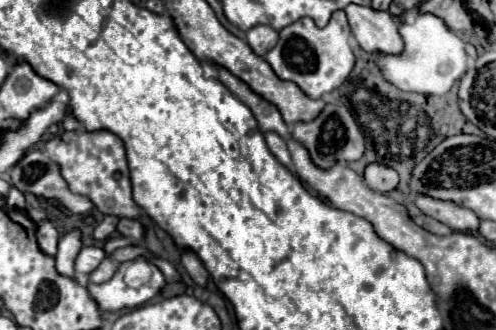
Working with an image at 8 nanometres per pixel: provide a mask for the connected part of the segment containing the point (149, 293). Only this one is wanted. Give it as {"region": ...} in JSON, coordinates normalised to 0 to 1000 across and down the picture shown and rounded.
{"region":[[[260,791],[256,797],[244,797],[236,827],[204,858],[204,864],[188,864],[188,858],[175,858],[175,876],[188,900],[188,912],[208,936],[208,942],[244,942],[244,936],[268,936],[268,930],[280,930],[288,918],[296,918],[300,906],[308,906],[333,864],[333,839],[329,827],[304,803],[308,815],[308,839],[300,845],[300,858],[284,864],[280,876],[268,876],[268,870],[256,870],[252,852],[248,852],[248,827],[252,815],[260,809]]]}

